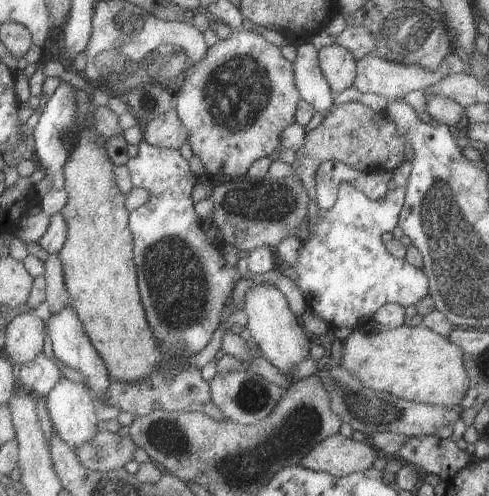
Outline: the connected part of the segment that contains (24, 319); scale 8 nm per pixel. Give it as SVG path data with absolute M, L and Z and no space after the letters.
M31 310L14 318L6 330L6 355L19 366L23 366L44 352L48 340L47 322Z

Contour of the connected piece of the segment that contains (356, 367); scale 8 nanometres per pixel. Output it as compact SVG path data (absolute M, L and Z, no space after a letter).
M402 324L396 328L382 326L370 332L355 329L342 344L344 351L339 365L358 376L360 382L372 390L444 408L460 406L468 390L462 348L452 344L448 337L421 325L414 327Z

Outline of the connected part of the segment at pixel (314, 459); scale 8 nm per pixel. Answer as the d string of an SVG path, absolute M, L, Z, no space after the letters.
M338 433L316 444L299 465L340 478L372 468L376 458L373 443L355 441Z

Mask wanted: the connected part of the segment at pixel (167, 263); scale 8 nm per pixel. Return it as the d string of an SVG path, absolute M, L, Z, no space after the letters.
M143 140L138 147L138 154L130 157L126 166L129 170L132 185L134 187L144 188L150 194L148 201L139 208L136 208L134 212L130 214L130 228L133 229L134 233L134 260L138 266L139 292L142 294L141 298L143 307L146 313L146 318L150 323L150 328L152 328L152 332L154 332L154 336L156 336L156 340L166 346L166 354L168 354L172 360L176 360L178 357L180 359L182 357L193 357L201 352L210 343L214 332L216 332L218 326L220 326L220 315L222 314L226 301L230 300L232 290L234 290L237 281L247 277L242 276L237 265L231 266L224 260L224 256L220 254L220 248L218 248L217 244L211 244L207 241L206 234L202 228L203 220L201 220L194 211L195 204L191 198L198 176L190 170L190 164L188 164L189 160L186 160L186 158L182 156L180 149L152 146L145 140Z

